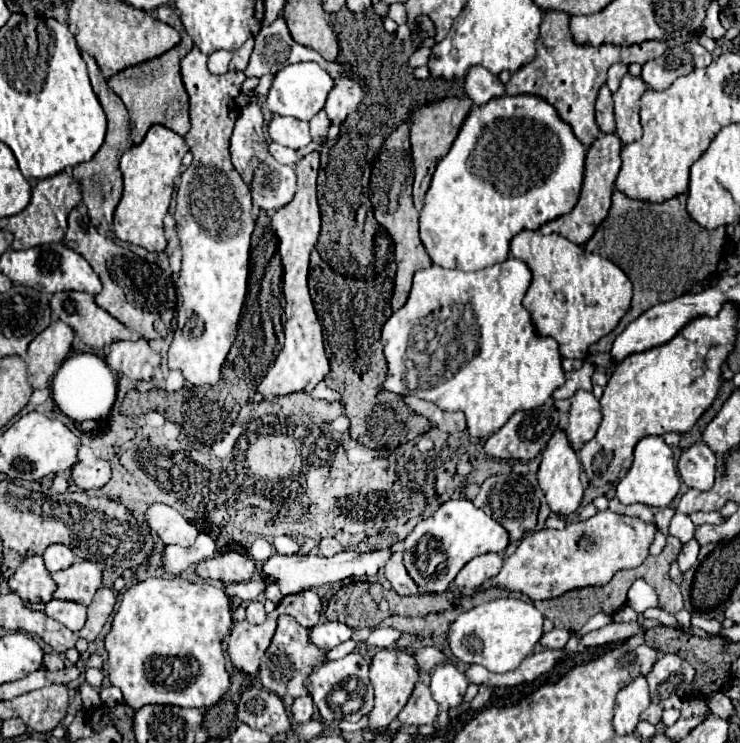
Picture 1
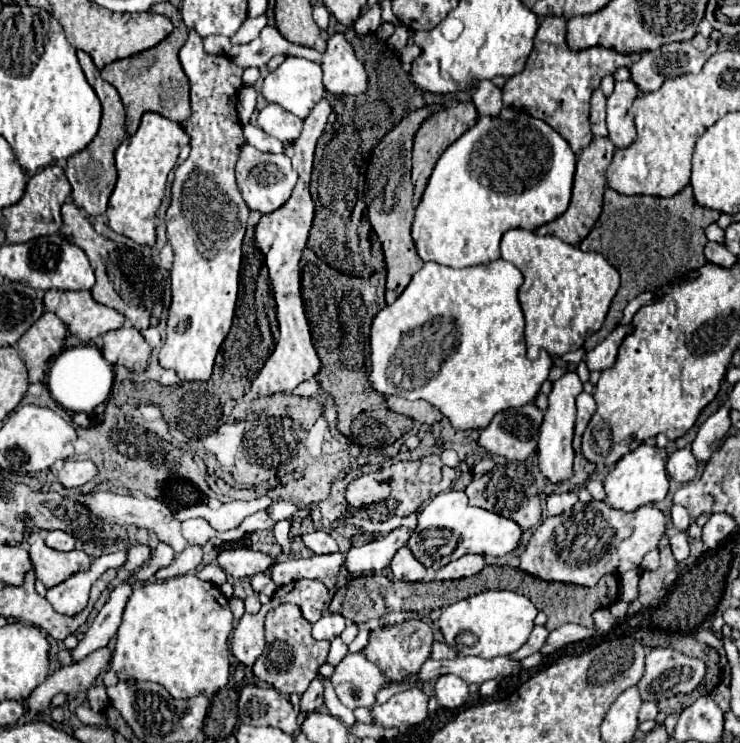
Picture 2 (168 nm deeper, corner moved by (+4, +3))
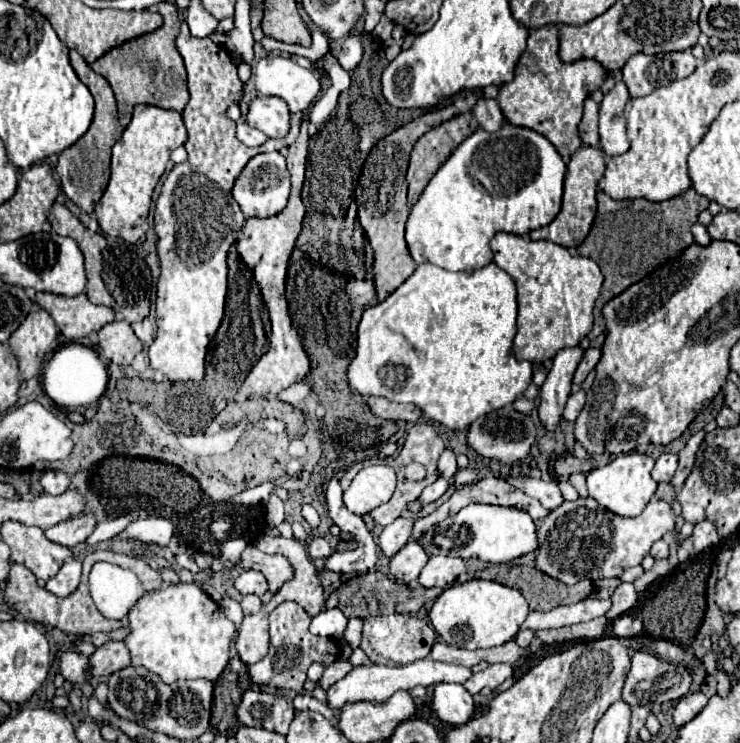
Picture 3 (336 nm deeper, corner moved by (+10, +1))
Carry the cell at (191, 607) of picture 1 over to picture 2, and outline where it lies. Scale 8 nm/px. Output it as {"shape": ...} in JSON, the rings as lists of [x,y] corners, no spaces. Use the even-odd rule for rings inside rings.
{"shape":[[[194,573],[178,575],[166,579],[164,583],[148,581],[142,587],[134,589],[124,609],[110,667],[118,673],[118,679],[132,677],[136,681],[160,683],[176,699],[194,697],[198,693],[214,695],[218,689],[222,689],[228,683],[228,675],[230,675],[228,637],[232,627],[234,627],[234,617],[228,599],[214,583],[200,581]]]}

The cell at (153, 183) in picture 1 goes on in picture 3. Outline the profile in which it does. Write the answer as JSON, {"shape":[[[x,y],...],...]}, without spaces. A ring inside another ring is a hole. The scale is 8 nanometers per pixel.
{"shape":[[[136,105],[130,125],[126,127],[122,139],[112,147],[112,177],[98,201],[94,215],[100,229],[108,235],[122,237],[128,243],[146,241],[146,219],[152,205],[152,191],[158,185],[170,153],[186,143],[186,127],[182,115],[170,109],[160,109],[152,105]]]}

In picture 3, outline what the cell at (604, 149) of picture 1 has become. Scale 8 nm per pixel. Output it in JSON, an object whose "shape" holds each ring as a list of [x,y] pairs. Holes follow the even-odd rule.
{"shape":[[[590,145],[580,147],[568,163],[568,171],[566,171],[566,179],[564,179],[564,205],[562,205],[560,213],[556,215],[556,219],[550,225],[534,231],[532,237],[534,239],[548,239],[552,243],[558,243],[558,245],[574,251],[584,241],[584,237],[588,235],[590,225],[594,221],[596,185],[602,179],[604,169],[606,169],[606,161],[604,161],[604,151],[600,147],[590,147]]]}

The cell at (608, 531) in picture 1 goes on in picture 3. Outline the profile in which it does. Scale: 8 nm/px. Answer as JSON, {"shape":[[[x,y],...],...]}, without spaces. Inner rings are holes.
{"shape":[[[592,497],[564,501],[538,523],[540,547],[536,549],[536,569],[566,585],[576,585],[584,579],[620,577],[628,567],[640,565],[652,543],[672,529],[674,513],[666,501],[652,499],[642,515],[632,519],[614,515]]]}

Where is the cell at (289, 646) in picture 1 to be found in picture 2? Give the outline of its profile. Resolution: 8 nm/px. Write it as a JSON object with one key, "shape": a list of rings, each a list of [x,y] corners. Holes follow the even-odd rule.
{"shape":[[[280,605],[266,615],[266,649],[264,653],[256,659],[252,671],[254,675],[274,687],[276,691],[284,695],[302,695],[310,681],[316,677],[318,667],[326,663],[330,643],[328,641],[316,641],[312,635],[312,623],[304,619],[300,607],[296,605]]]}

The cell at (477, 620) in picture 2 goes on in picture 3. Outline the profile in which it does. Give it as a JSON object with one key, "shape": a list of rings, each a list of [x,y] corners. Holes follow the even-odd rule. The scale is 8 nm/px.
{"shape":[[[472,579],[462,585],[454,585],[446,589],[432,605],[428,617],[434,625],[436,633],[450,647],[462,649],[488,649],[506,645],[520,631],[520,625],[528,617],[528,603],[520,591],[504,587],[494,581]]]}

